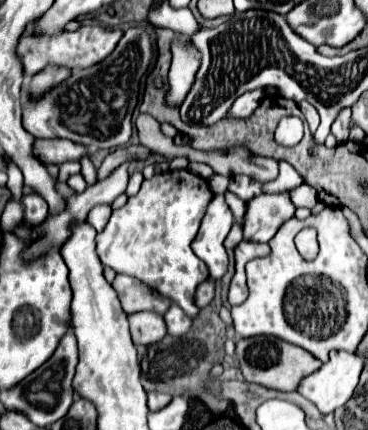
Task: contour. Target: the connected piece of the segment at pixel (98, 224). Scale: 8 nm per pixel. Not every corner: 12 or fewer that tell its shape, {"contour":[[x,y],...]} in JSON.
{"contour":[[95,205],[85,221],[93,229],[103,231],[111,207]]}

